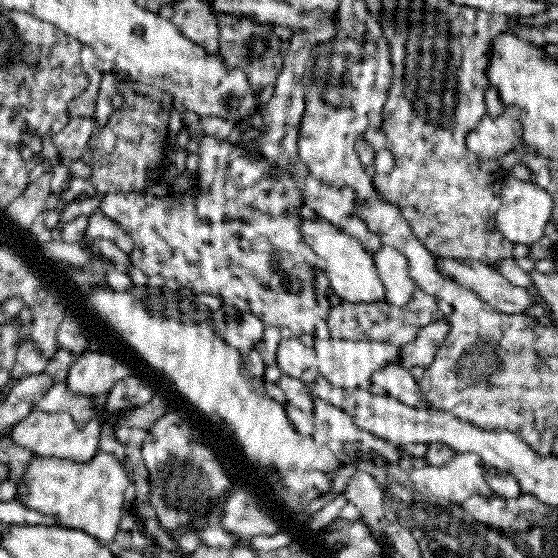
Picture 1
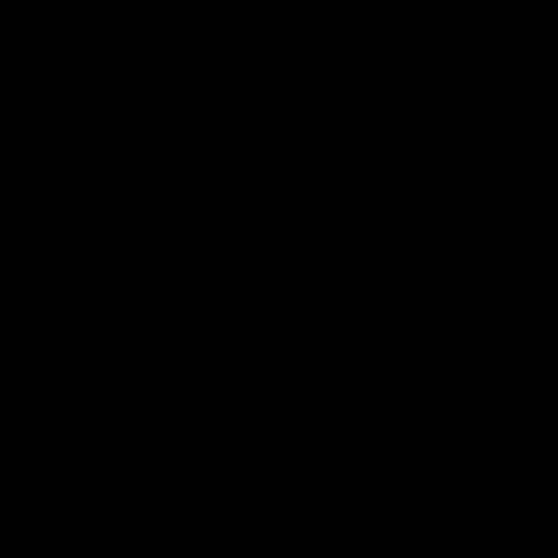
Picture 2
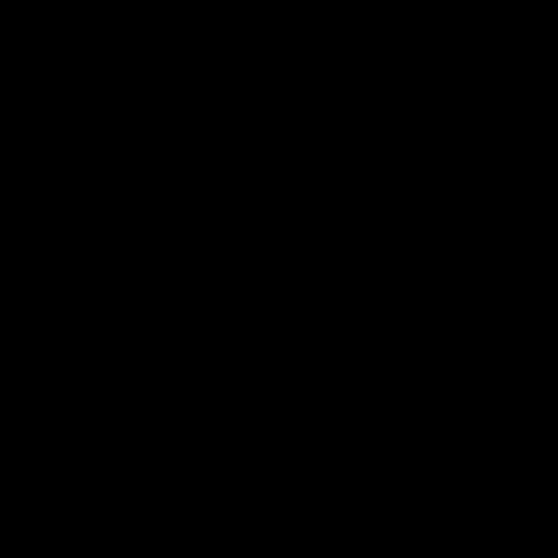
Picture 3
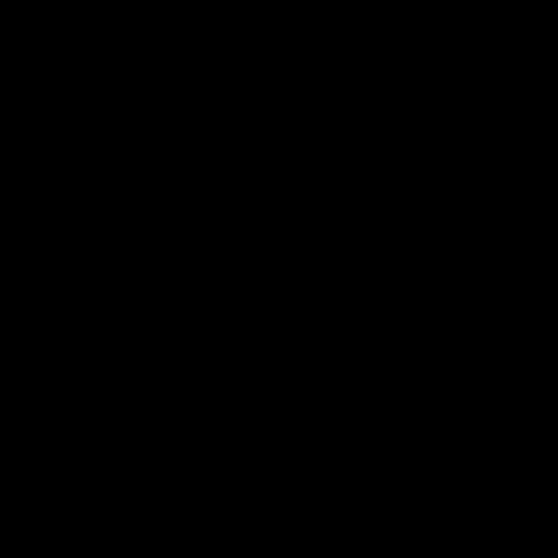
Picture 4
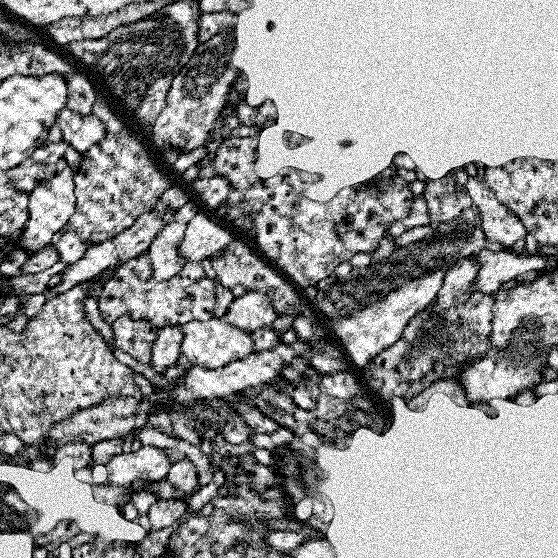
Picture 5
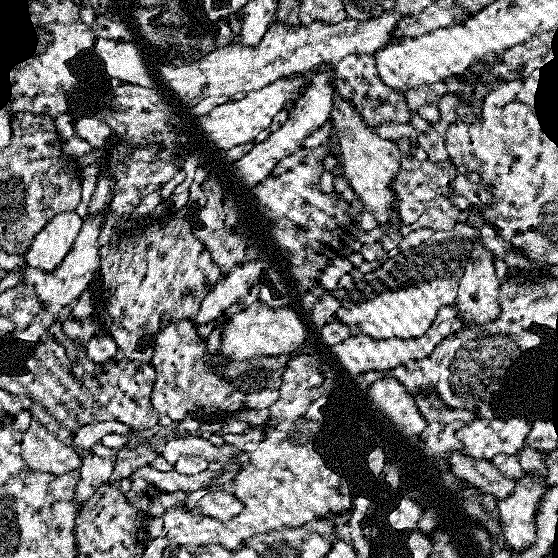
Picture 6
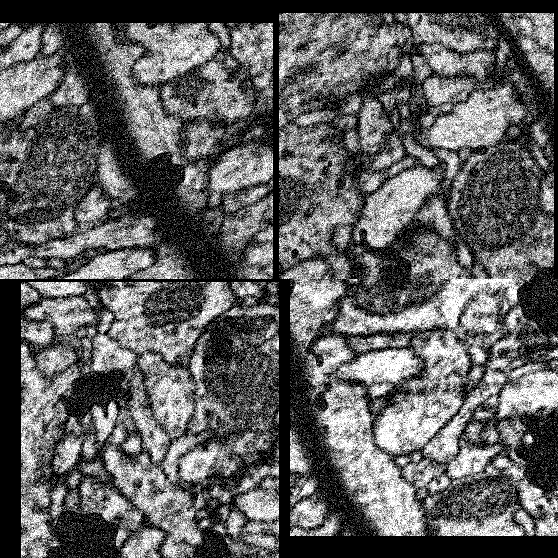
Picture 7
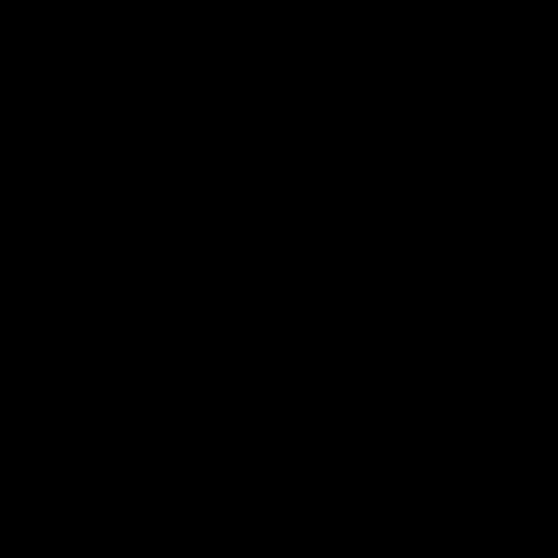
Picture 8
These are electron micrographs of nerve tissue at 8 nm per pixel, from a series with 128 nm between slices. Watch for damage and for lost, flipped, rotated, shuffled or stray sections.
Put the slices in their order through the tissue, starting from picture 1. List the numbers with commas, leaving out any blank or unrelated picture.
1, 5, 6, 7

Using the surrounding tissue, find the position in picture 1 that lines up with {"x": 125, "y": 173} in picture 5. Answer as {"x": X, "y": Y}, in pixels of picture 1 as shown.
{"x": 445, "y": 184}

